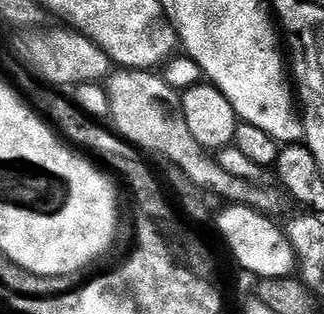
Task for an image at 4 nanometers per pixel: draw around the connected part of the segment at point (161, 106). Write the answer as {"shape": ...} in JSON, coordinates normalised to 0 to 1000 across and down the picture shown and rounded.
{"shape":[[[386,220],[364,229],[364,248],[330,277],[340,331],[340,382],[349,404],[401,430],[410,443],[444,446],[454,462],[506,468],[531,484],[522,519],[571,525],[571,570],[608,602],[636,602],[704,643],[759,653],[812,682],[846,682],[864,656],[852,615],[815,592],[787,592],[753,570],[728,570],[673,522],[670,506],[620,471],[593,420],[580,414],[577,382],[562,369],[549,299],[503,245],[441,223]]]}

